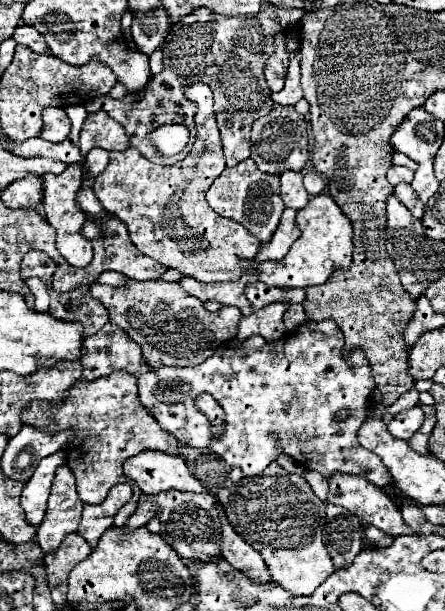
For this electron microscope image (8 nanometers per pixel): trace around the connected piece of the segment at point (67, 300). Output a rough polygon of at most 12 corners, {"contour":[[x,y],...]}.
{"contour":[[89,287],[49,289],[49,315],[81,323],[85,337],[109,321]]}

